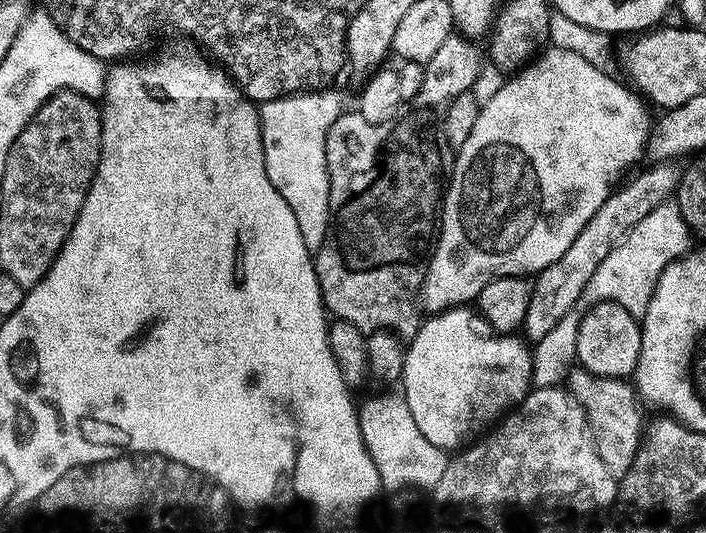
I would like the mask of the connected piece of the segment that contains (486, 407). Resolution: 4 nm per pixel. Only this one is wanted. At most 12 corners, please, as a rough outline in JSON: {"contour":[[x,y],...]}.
{"contour":[[461,306],[429,315],[402,395],[460,450],[533,387],[532,348]]}

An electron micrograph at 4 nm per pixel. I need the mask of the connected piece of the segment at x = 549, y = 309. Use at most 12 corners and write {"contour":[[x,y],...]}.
{"contour":[[676,160],[617,187],[558,262],[535,273],[522,325],[546,338],[610,250],[675,193]]}

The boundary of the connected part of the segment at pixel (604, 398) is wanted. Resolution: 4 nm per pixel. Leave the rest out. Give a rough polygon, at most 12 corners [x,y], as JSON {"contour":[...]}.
{"contour":[[581,366],[566,387],[609,474],[642,447],[642,401],[627,379]]}

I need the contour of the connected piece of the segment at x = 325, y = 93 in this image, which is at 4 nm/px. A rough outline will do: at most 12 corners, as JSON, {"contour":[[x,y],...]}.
{"contour":[[317,89],[258,108],[267,178],[304,249],[328,233],[325,140],[346,110]]}

